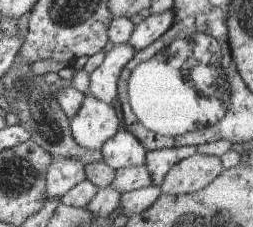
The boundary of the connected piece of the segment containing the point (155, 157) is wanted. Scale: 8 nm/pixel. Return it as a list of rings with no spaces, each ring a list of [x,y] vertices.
[[[181,146],[178,148],[163,148],[146,152],[146,166],[151,174],[152,183],[161,186],[167,172],[178,161],[197,152],[197,146]]]

